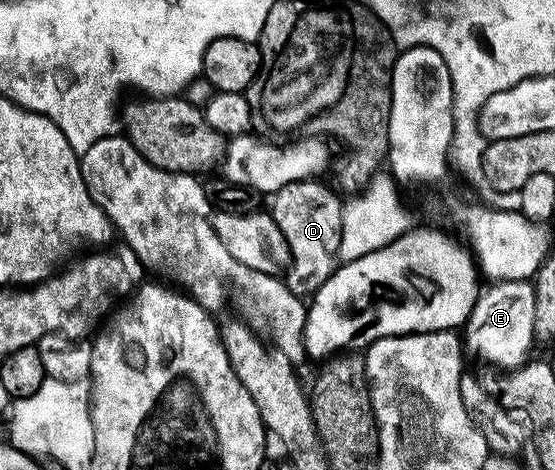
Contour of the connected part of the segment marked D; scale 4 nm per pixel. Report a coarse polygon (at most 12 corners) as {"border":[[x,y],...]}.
{"border":[[318,181],[272,197],[303,299],[334,274],[343,198]]}

